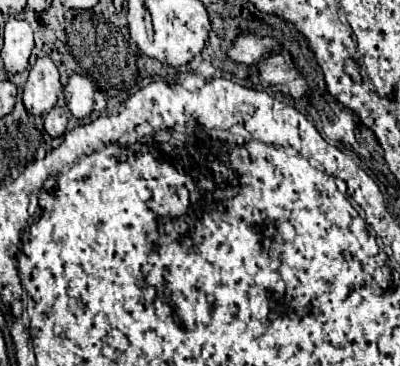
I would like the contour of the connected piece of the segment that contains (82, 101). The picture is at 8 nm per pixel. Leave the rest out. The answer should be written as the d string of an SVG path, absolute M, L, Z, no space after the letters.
M72 75L64 87L66 107L76 119L86 119L94 105L94 83L82 75Z

